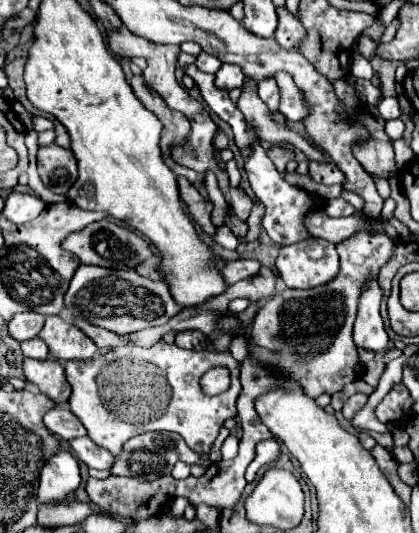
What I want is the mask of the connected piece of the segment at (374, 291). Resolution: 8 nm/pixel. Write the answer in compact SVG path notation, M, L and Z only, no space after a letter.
M372 280L360 296L358 318L354 324L354 344L358 348L382 352L390 342L380 316L380 298L382 298L382 290L378 282Z

